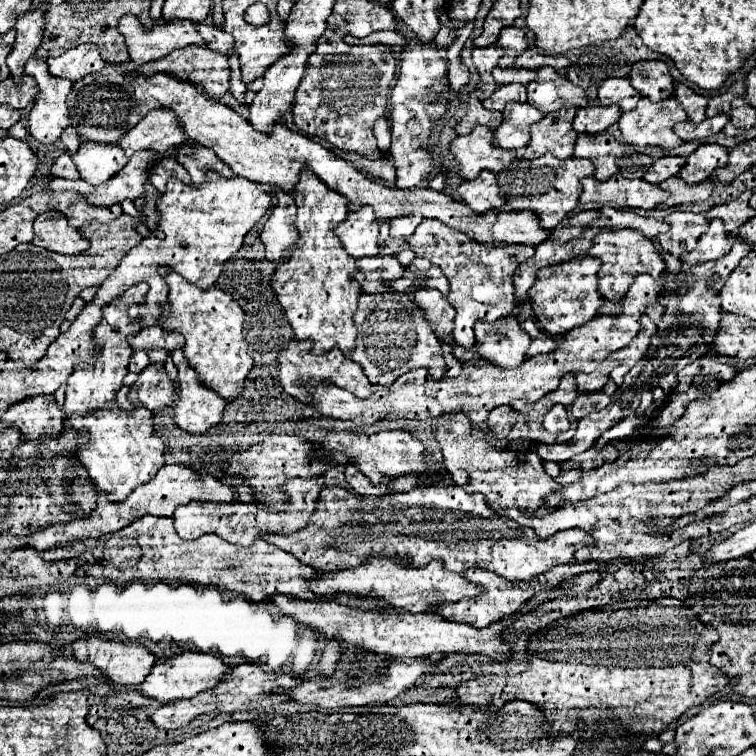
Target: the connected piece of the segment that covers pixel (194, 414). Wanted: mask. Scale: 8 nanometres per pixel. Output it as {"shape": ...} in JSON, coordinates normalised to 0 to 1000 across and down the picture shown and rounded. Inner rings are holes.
{"shape":[[[241,462],[228,464],[228,475],[235,488],[238,517],[230,530],[230,560],[251,575],[270,575],[294,557],[296,530],[262,504],[259,491],[246,480]]]}

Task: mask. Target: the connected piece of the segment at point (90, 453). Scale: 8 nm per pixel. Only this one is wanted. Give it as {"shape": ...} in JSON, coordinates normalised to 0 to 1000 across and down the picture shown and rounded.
{"shape":[[[159,538],[132,541],[114,552],[98,549],[93,560],[98,567],[119,578],[119,583],[106,594],[106,610],[116,620],[127,647],[143,655],[143,663],[164,663],[180,647],[180,642],[196,639],[196,634],[204,634],[206,623],[220,615],[220,591],[204,573],[201,546],[190,538],[177,541],[175,546],[167,546]]]}

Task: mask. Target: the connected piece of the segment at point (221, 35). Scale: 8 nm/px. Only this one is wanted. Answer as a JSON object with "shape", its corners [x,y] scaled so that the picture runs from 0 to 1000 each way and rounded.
{"shape":[[[265,30],[259,33],[262,36],[262,44],[275,54],[275,62],[280,67],[291,67],[294,73],[304,73],[304,67],[310,65],[310,52],[307,46],[302,46],[299,41],[294,41],[291,36],[283,36],[283,33],[272,33],[272,30]]]}

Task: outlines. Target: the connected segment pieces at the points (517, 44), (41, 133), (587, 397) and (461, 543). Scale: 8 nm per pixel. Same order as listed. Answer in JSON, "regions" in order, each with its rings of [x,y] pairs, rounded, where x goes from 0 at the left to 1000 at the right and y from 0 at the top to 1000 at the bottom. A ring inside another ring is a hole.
{"regions":[[[[667,36],[667,41],[661,44],[659,60],[667,65],[680,65],[680,67],[693,67],[698,65],[698,54],[696,54],[696,44],[685,36]]],[[[40,75],[34,89],[32,89],[32,97],[45,102],[48,110],[50,110],[50,128],[45,134],[45,142],[42,147],[37,149],[37,176],[58,189],[58,192],[69,192],[71,187],[77,187],[77,181],[82,179],[82,173],[93,165],[93,155],[90,155],[90,126],[95,123],[95,110],[90,104],[79,104],[79,102],[69,102],[63,97],[63,89],[58,86],[58,78],[48,78],[48,75]]],[[[791,517],[786,520],[767,520],[762,525],[762,530],[757,533],[757,549],[762,554],[770,554],[772,549],[783,546],[783,544],[794,544],[806,536],[808,530],[807,524],[800,521],[798,517]]],[[[622,684],[601,694],[601,718],[590,718],[590,753],[614,758],[622,750],[651,755],[672,769],[701,769],[714,758],[722,758],[733,747],[759,745],[759,731],[770,724],[786,721],[786,710],[770,700],[749,700],[725,713],[714,713],[706,700],[693,697],[672,684],[635,687]]]]}

